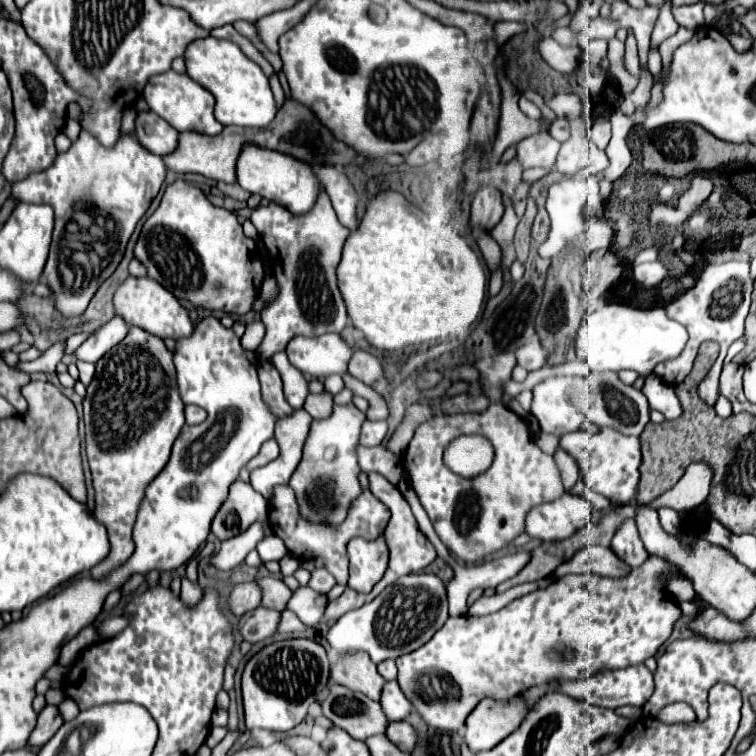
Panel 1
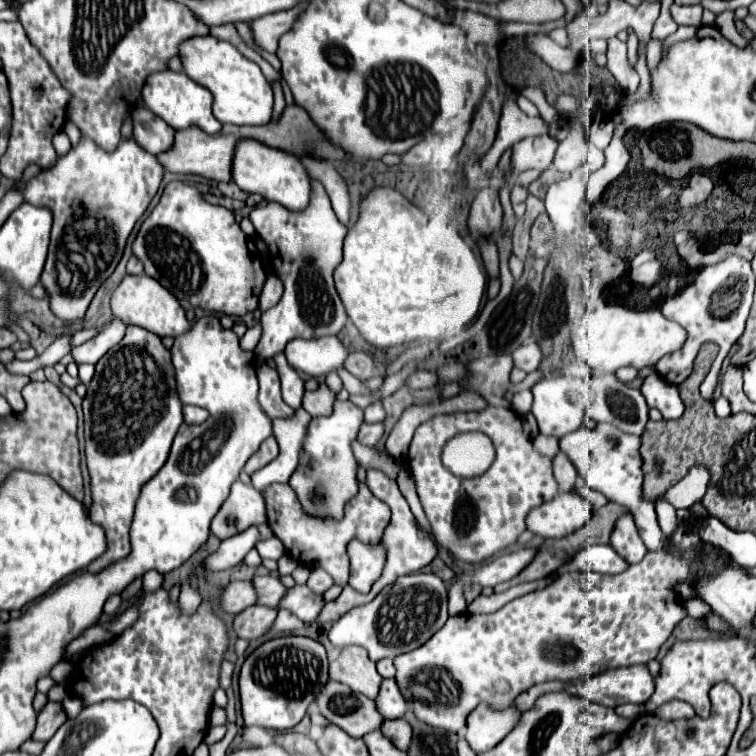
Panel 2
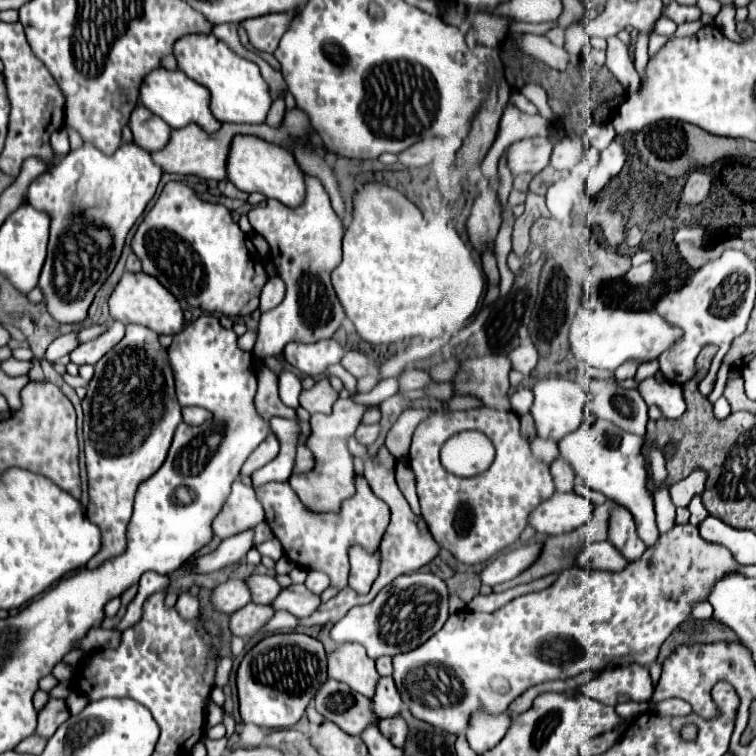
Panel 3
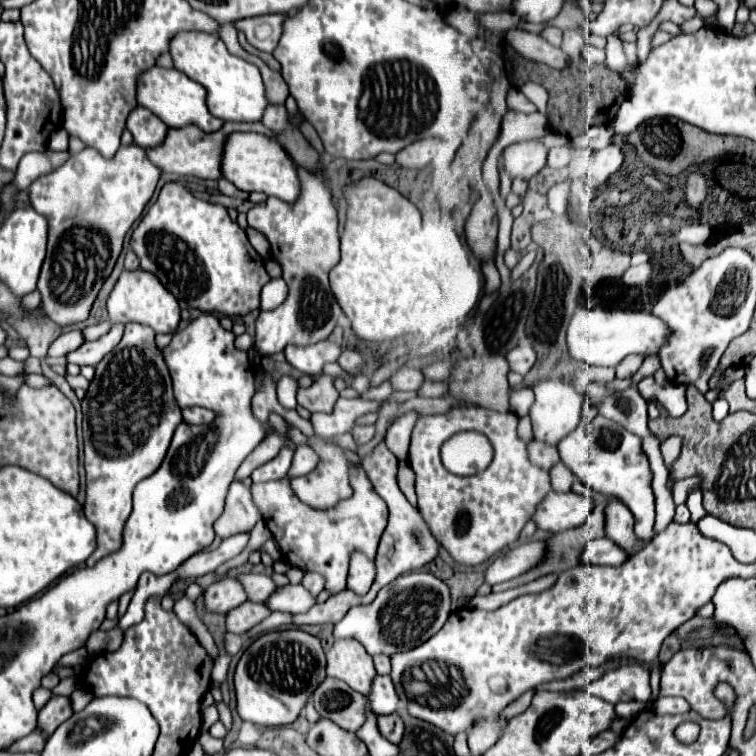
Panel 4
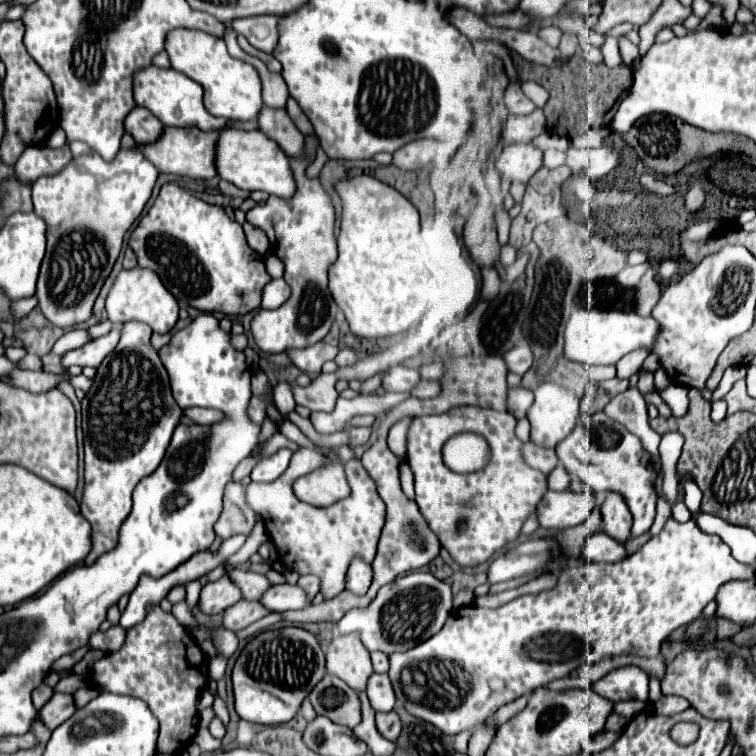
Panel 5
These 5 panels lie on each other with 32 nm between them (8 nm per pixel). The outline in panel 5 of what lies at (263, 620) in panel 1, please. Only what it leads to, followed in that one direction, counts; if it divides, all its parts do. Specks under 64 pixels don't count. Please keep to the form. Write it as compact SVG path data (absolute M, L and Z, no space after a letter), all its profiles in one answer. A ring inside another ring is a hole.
M240 600L240 604L234 604L232 608L228 608L228 612L222 612L222 624L224 624L224 628L236 632L236 630L242 630L248 624L260 620L266 614L268 614L268 610L260 602Z

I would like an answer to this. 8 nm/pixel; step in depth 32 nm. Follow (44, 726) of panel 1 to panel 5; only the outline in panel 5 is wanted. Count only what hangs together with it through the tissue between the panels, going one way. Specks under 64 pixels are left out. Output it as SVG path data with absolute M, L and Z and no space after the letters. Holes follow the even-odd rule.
M54 692L54 696L42 706L42 710L38 714L40 714L42 722L50 730L54 730L62 722L66 722L74 712L76 712L74 696L72 694L64 694L64 692Z

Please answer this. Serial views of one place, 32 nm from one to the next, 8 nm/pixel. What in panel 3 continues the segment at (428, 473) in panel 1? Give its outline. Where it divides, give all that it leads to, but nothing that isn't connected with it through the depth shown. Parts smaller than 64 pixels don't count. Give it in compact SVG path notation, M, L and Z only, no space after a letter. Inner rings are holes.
M472 408L430 414L412 434L414 438L408 464L416 474L416 492L420 498L422 518L426 520L434 540L458 562L480 564L502 548L514 544L526 528L530 512L554 492L550 468L532 456L528 442L518 432L518 426L518 416L510 410L500 412L492 408ZM464 430L484 432L496 448L492 466L472 478L454 476L440 464L442 444L450 436Z

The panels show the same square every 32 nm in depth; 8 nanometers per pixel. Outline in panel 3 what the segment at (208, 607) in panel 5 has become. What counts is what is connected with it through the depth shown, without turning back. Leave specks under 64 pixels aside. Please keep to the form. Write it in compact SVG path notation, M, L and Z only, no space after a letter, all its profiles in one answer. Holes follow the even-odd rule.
M228 578L226 582L218 584L212 588L212 596L210 596L210 604L218 610L218 612L226 612L232 614L238 608L246 606L250 602L250 590L242 580L236 578Z

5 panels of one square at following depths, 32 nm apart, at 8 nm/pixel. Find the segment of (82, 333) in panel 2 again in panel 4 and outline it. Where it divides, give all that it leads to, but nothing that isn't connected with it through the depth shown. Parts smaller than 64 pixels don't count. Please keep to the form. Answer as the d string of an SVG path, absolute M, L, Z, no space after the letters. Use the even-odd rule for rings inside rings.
M106 321L102 324L92 325L83 330L85 341L97 340L102 335L106 334L111 328L111 323Z

